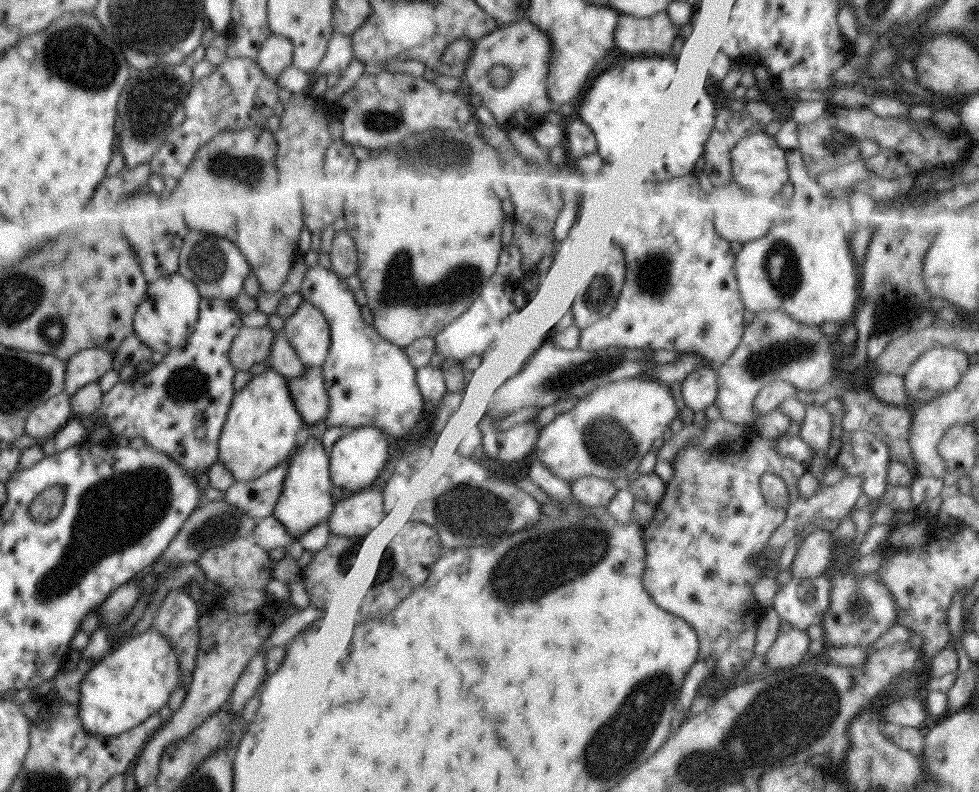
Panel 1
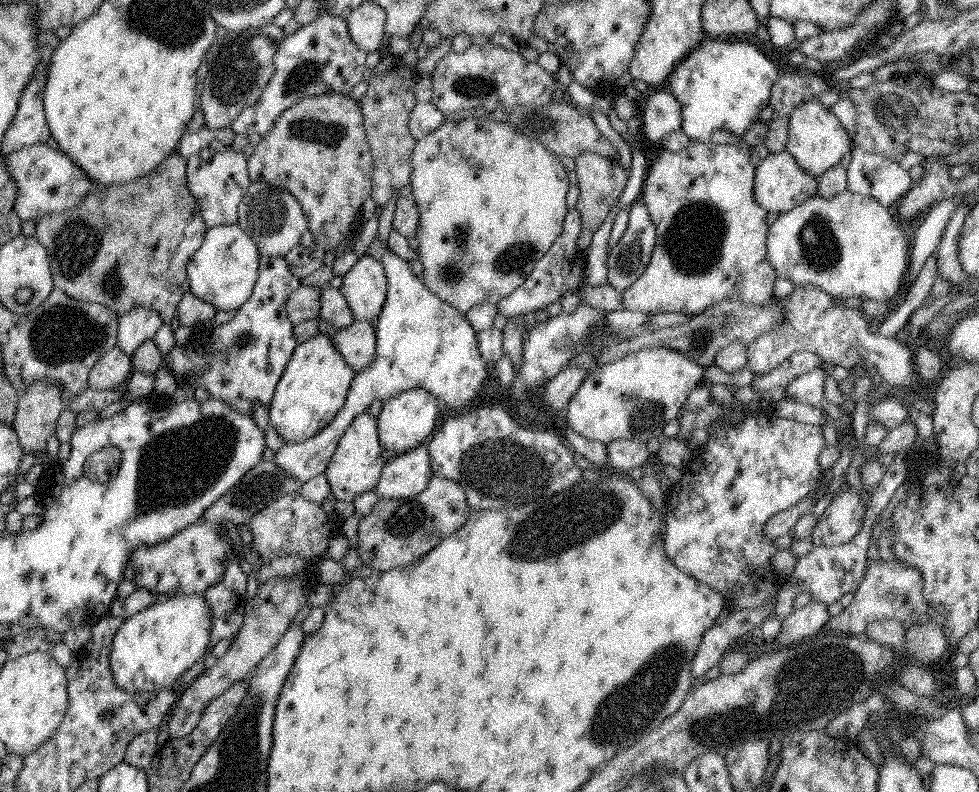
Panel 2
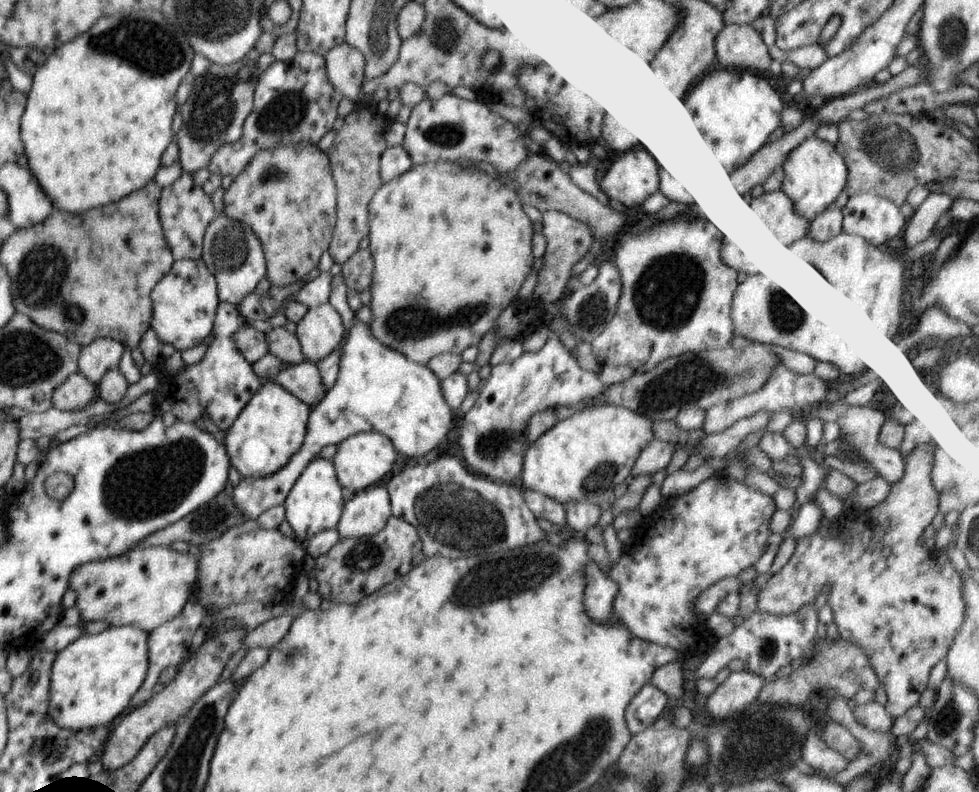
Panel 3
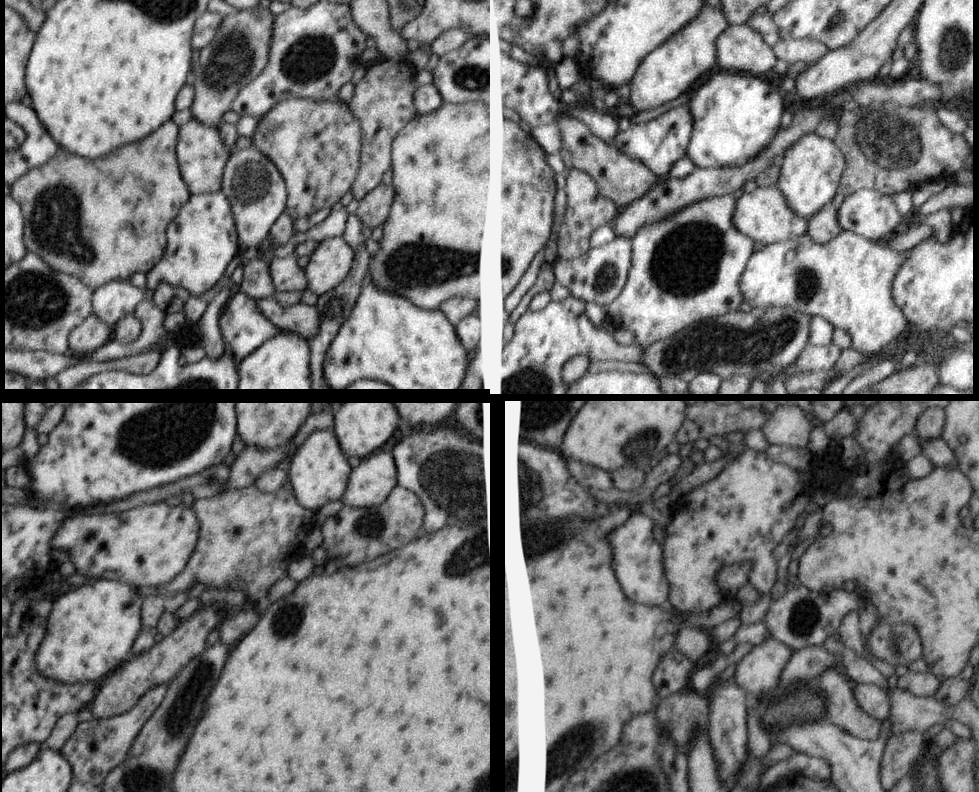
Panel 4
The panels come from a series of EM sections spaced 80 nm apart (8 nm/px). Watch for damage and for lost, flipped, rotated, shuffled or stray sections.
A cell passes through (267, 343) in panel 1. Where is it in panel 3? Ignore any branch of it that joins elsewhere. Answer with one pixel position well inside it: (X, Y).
(251, 343)

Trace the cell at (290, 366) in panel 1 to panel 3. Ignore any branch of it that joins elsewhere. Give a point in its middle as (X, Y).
(283, 344)

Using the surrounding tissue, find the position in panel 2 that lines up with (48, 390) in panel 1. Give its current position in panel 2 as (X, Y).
(108, 341)

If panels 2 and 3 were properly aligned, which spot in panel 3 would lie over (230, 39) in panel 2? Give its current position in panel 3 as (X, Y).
(210, 69)

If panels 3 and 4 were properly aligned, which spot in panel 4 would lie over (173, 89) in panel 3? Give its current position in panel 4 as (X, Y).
(187, 33)

